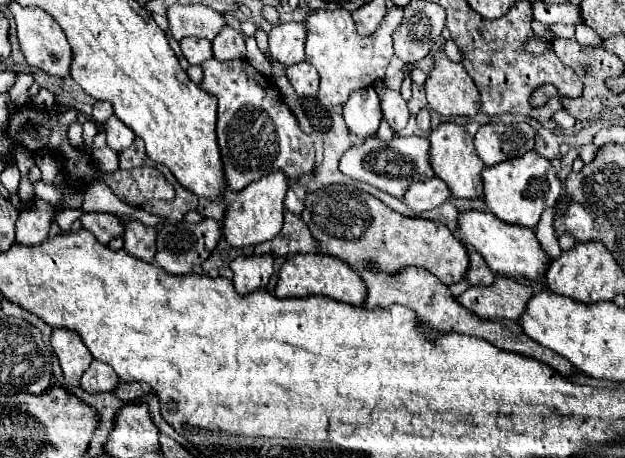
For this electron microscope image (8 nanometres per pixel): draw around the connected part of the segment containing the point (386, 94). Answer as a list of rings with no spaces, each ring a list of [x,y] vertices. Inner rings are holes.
[[[377,81],[377,83],[375,83],[375,91],[377,91],[379,97],[381,97],[381,107],[383,107],[383,117],[385,117],[385,121],[391,125],[391,129],[393,129],[395,133],[401,131],[401,129],[407,125],[409,117],[411,117],[411,113],[409,113],[409,109],[407,109],[407,101],[401,97],[399,91],[387,89],[383,81]]]

